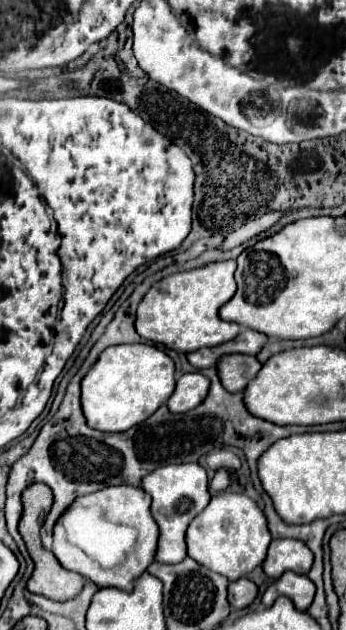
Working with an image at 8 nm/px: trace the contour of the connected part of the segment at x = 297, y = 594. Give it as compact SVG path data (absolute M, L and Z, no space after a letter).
M285 572L281 578L277 578L263 594L263 604L269 608L279 596L287 596L297 610L305 612L315 596L315 584L301 574Z

